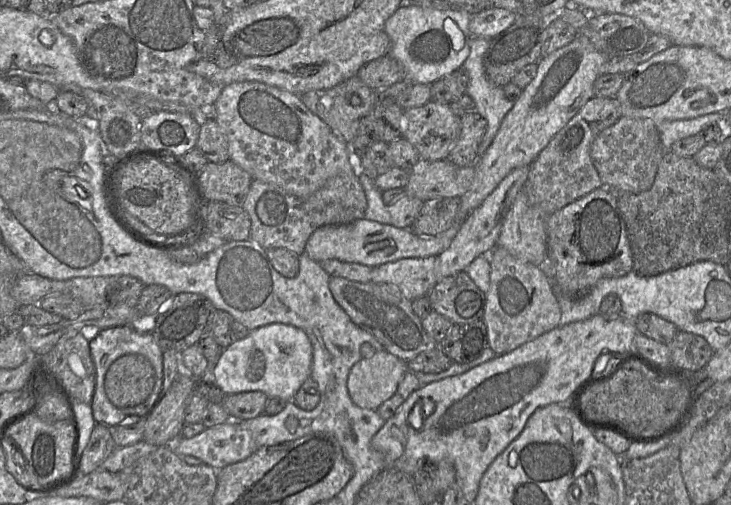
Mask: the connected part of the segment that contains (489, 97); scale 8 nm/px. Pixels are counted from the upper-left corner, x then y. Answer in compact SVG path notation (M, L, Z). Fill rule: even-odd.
M472 37L469 56L462 66L469 77L466 94L474 100L476 112L488 123L486 133L478 147L478 157L491 145L504 117L515 105L515 102L505 96L503 87L492 84L486 76L484 55L490 40Z

